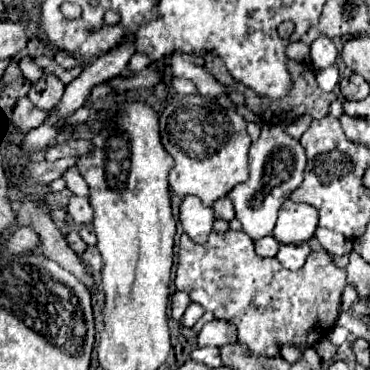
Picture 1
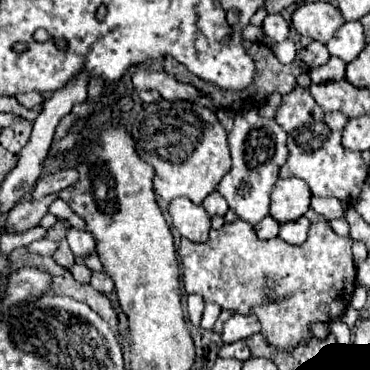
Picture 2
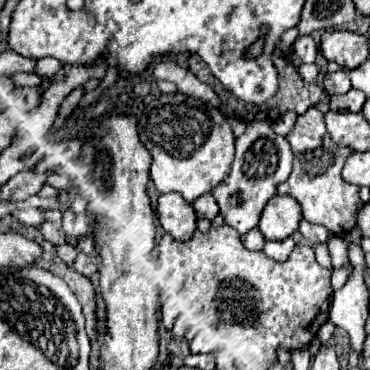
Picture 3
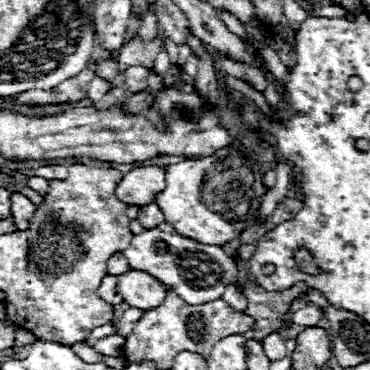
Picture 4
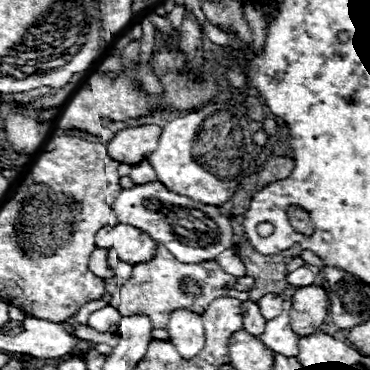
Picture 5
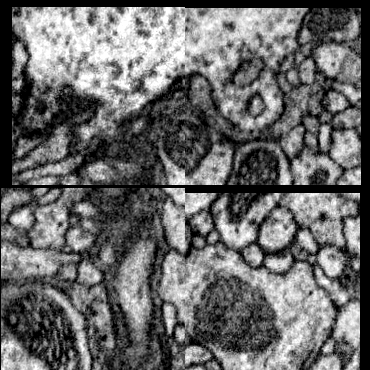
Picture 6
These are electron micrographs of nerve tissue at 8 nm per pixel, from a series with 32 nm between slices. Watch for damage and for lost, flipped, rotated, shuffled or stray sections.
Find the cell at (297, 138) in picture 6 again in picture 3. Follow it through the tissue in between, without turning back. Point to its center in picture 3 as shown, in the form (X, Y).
(283, 126)

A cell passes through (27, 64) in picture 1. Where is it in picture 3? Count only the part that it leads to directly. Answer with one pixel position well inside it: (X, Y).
(21, 80)

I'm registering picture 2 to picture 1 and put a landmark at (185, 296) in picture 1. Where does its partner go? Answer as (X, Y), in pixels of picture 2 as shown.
(200, 297)

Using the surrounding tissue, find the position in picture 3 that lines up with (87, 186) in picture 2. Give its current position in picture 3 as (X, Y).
(85, 161)

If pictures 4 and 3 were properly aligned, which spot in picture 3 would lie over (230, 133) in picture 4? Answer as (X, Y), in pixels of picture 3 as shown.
(123, 126)

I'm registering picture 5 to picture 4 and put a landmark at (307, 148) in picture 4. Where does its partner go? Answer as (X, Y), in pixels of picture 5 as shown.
(296, 104)

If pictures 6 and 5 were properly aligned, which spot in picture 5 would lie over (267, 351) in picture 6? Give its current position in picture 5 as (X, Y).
(12, 253)

